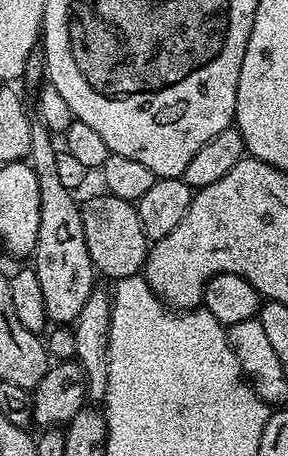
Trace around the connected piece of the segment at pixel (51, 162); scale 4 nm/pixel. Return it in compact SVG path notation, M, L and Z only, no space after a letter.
M38 122L32 123L31 129L33 142L29 163L37 174L37 186L41 190L41 222L37 226L33 267L41 282L48 321L55 326L71 326L81 314L81 306L85 306L89 294L97 287L95 263L89 258L89 246L85 246L80 201L75 201L76 193L66 188L57 175L57 145L51 141L54 140L52 133Z

